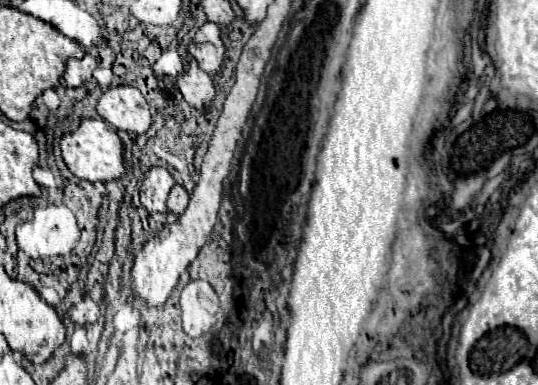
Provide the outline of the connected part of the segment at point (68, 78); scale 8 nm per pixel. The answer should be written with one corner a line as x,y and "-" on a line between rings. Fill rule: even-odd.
85,55
81,61
69,59
65,69
65,87
81,87
91,79
91,73
95,69
95,57

